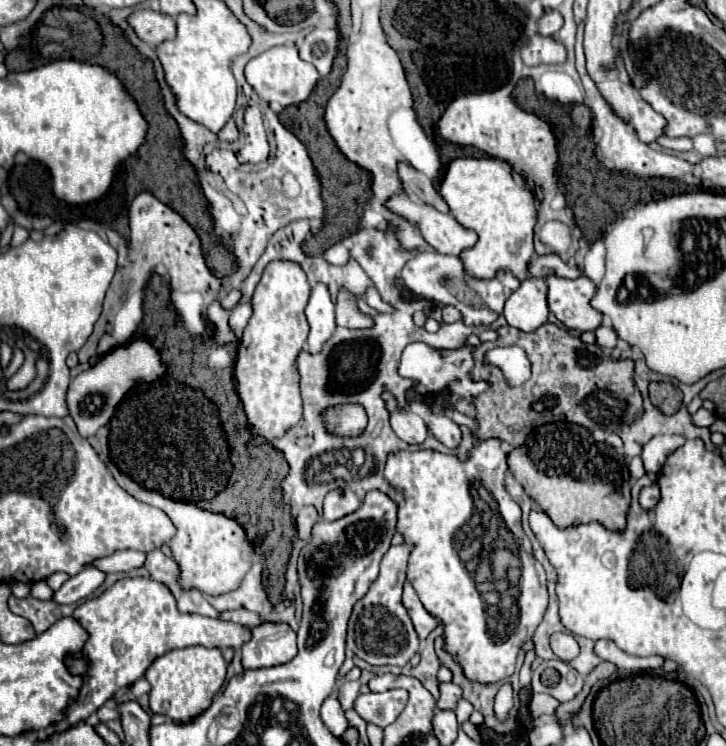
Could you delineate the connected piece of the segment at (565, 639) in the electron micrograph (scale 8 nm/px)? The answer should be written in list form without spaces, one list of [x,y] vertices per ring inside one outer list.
[[[554,633],[550,637],[550,643],[552,643],[552,651],[556,653],[556,657],[566,663],[570,663],[580,651],[574,635],[570,635],[570,633]]]

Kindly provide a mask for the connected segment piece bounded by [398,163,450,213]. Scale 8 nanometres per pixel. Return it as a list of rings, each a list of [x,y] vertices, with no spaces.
[[[400,163],[400,179],[402,179],[402,185],[404,185],[404,191],[408,195],[412,195],[414,199],[418,199],[420,203],[426,203],[426,205],[432,205],[434,209],[442,211],[442,213],[450,213],[446,201],[442,199],[442,195],[434,189],[432,181],[422,175],[420,171],[416,171],[414,167],[408,167],[404,163]]]

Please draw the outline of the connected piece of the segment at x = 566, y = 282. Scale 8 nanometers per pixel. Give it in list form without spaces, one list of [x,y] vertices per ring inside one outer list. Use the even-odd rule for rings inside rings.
[[[550,275],[550,277],[546,277],[546,285],[548,285],[548,307],[556,315],[556,319],[562,321],[568,329],[596,331],[600,327],[602,315],[590,307],[590,299],[594,297],[596,287],[586,275],[582,275],[578,279],[564,279],[564,277]]]

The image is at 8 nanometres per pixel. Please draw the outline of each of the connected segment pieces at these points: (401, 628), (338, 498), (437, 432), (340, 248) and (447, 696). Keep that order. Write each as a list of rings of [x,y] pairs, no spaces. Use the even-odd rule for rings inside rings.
[[[392,545],[380,561],[380,575],[370,585],[368,593],[354,605],[348,623],[348,649],[370,665],[406,665],[420,649],[420,639],[412,627],[412,621],[402,605],[402,587],[406,583],[406,563],[412,553],[412,545]]]
[[[346,487],[332,489],[324,499],[324,513],[322,517],[326,521],[336,521],[360,507],[360,499]]]
[[[436,413],[428,423],[428,427],[430,427],[430,433],[450,449],[456,449],[462,441],[460,427],[452,419],[448,419],[444,413]]]
[[[336,243],[328,251],[324,251],[324,259],[332,265],[346,265],[350,259],[350,251],[342,243]]]
[[[440,683],[438,709],[454,709],[460,699],[462,699],[462,689],[458,685],[454,685],[454,683]]]

